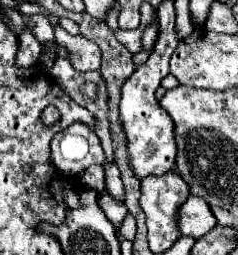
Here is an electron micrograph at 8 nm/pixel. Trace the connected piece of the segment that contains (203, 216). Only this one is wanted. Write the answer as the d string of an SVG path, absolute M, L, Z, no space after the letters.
M190 195L188 201L180 209L178 227L188 237L202 237L206 235L218 221L214 219L214 213L210 211L210 205L202 197Z

